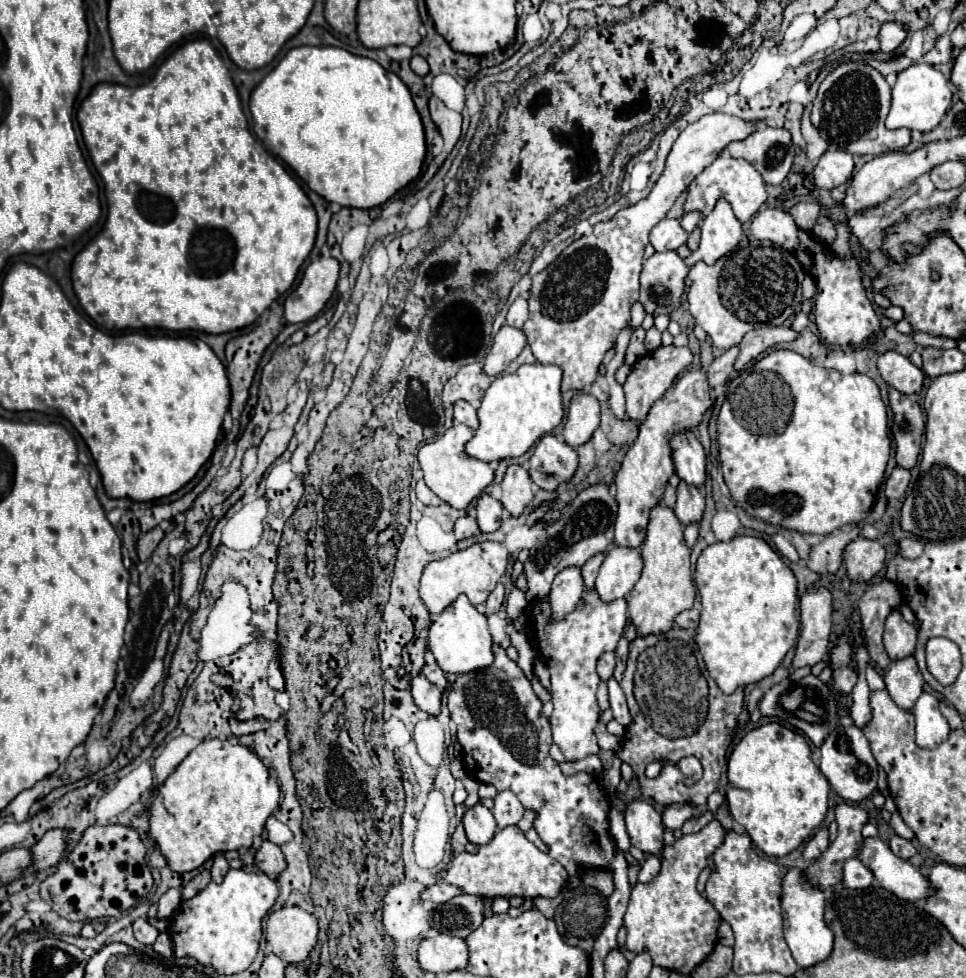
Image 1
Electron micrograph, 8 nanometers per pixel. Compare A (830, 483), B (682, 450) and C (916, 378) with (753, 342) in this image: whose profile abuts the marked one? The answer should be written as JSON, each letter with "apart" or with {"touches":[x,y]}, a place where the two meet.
{"A":{"touches":[747,366]},"B":"apart","C":"apart"}

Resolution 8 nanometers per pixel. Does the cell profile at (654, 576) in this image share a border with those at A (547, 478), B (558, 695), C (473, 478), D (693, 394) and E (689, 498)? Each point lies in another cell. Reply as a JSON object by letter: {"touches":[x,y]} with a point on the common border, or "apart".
{"A":"apart","B":{"touches":[626,609]},"C":"apart","D":{"touches":[648,523]},"E":{"touches":[677,518]}}

